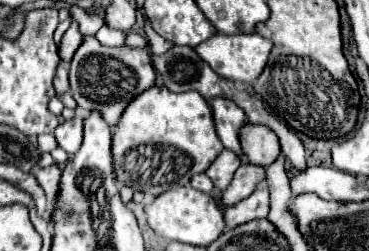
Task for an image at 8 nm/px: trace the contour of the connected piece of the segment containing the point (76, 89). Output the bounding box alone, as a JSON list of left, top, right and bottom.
[70,37,156,127]

